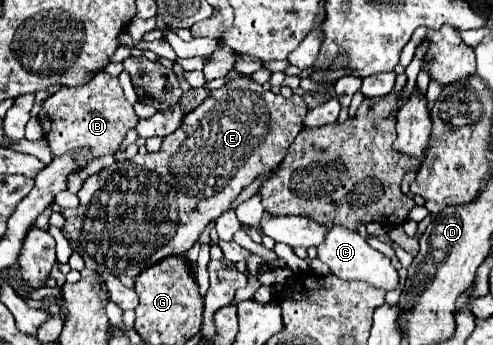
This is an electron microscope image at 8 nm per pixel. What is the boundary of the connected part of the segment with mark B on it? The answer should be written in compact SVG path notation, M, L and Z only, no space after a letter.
M99 71L99 75L95 75L83 87L65 87L45 99L39 111L39 121L53 157L89 149L91 157L99 159L113 155L119 149L125 133L137 125L139 117L135 115L133 105L125 99L119 79L107 75L105 71Z

